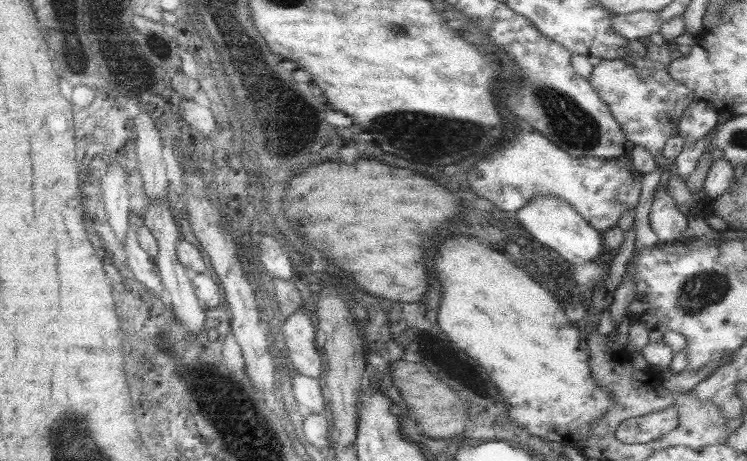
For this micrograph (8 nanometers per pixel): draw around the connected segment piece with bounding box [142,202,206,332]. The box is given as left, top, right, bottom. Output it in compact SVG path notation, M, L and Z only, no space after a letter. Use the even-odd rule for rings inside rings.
M150 202L148 208L142 215L142 226L147 227L156 240L157 252L154 256L154 263L157 268L157 275L160 279L162 290L165 293L165 300L171 307L173 315L181 325L187 327L191 332L197 332L199 328L203 329L205 322L205 311L203 301L200 301L193 292L193 287L190 286L189 279L185 275L185 267L179 264L176 259L176 244L179 240L179 228L175 226L173 215L168 210L169 205L164 202Z

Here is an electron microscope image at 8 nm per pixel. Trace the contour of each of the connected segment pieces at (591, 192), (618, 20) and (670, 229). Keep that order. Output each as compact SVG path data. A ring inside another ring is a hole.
M515 130L515 138L507 140L507 144L502 144L475 164L475 168L470 170L467 182L477 196L489 200L503 212L517 213L534 196L552 196L553 199L561 200L571 206L577 215L582 216L587 224L591 225L591 228L601 233L616 226L623 212L636 208L641 179L642 175L632 168L629 158L625 156L606 160L573 157L556 148L555 144L545 140L533 130Z
M637 11L627 14L613 15L611 29L617 35L623 35L629 42L648 37L653 32L659 32L660 24L657 11Z
M665 180L657 185L648 221L660 243L682 242L683 231L688 228L688 218L677 210L674 201L665 192L665 186Z

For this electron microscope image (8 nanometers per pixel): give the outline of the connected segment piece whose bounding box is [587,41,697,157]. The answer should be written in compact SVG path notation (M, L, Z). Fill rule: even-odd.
M673 41L663 42L660 46L650 44L642 47L643 55L629 54L615 60L593 61L587 80L621 127L626 143L643 148L653 157L661 155L665 142L678 134L677 120L683 110L697 100L691 89L676 83L667 74L667 65L672 61L669 52L675 46Z

